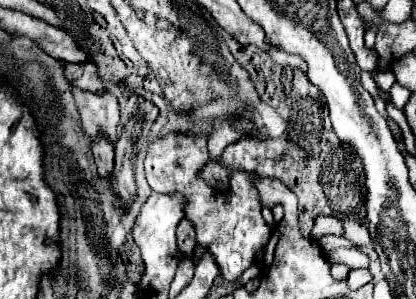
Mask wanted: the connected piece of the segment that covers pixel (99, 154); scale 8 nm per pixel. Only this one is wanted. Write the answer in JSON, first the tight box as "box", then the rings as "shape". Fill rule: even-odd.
{"box":[92,138,114,184],"shape":[[[100,138],[92,142],[92,152],[94,152],[94,160],[98,166],[98,174],[110,184],[110,176],[112,176],[112,168],[114,168],[114,146]]]}

